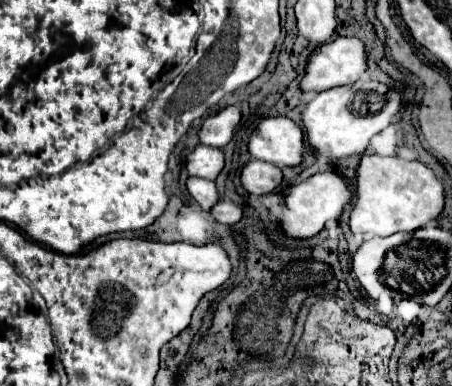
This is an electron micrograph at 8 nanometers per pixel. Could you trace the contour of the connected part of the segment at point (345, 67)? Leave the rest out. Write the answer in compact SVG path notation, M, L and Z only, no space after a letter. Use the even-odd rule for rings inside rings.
M335 38L313 50L299 88L303 92L323 92L355 82L361 72L365 72L363 42L357 38Z

